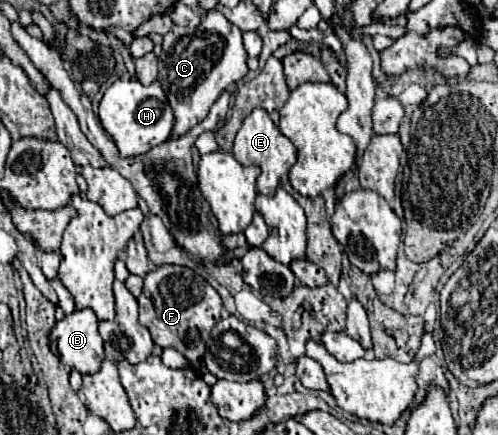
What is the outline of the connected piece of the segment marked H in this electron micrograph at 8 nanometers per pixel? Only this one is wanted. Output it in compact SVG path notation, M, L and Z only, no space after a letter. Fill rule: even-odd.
M124 78L116 80L104 92L104 98L100 100L98 116L104 130L116 142L120 156L146 154L154 146L166 142L174 128L174 112L158 82L152 82L150 86L142 86L138 80L124 80Z

